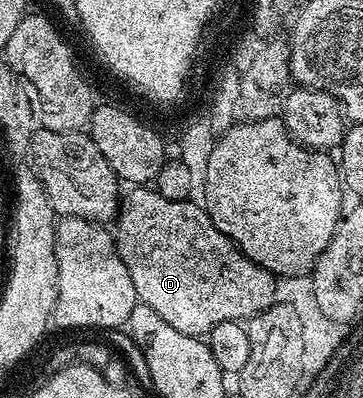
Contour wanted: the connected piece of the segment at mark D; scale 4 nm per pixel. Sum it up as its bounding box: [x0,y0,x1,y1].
[115,185,278,337]

